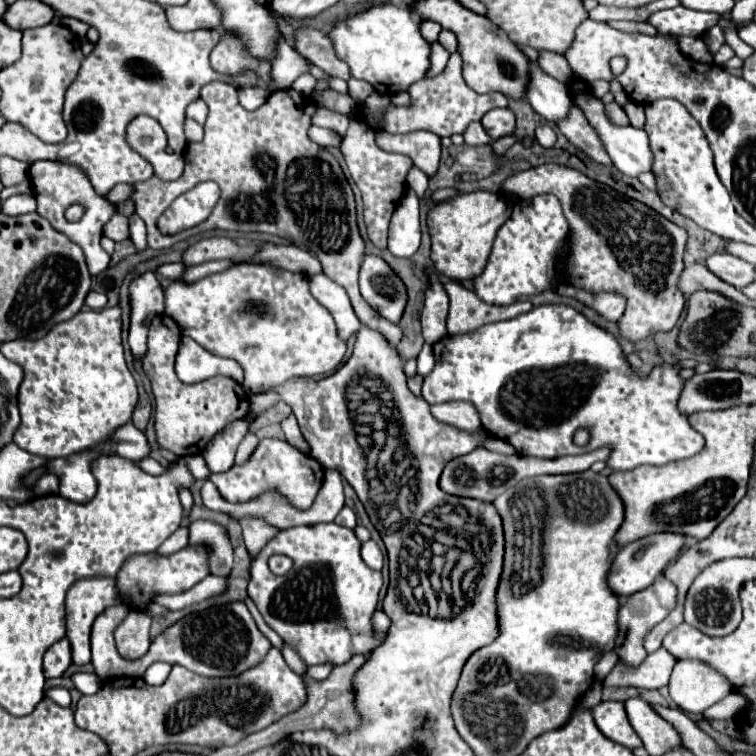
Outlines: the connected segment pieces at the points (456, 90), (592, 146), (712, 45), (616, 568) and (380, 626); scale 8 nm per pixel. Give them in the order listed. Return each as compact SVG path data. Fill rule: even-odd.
M454 52L446 64L446 68L434 78L422 78L408 88L410 104L408 106L394 106L390 104L380 120L380 126L390 134L408 134L416 130L428 130L442 136L462 134L466 124L480 120L492 108L506 108L508 100L504 94L476 94L462 78L462 58Z
M572 104L568 116L558 122L558 128L574 146L582 148L592 160L612 166L610 158L606 156L606 150L602 148L602 142L598 142L598 134L594 132L594 128L590 128L588 120L584 120L582 110L578 110L578 106Z
M720 26L710 28L710 30L706 32L706 36L704 36L704 42L708 44L710 52L712 52L712 54L716 54L716 52L720 50L720 46L724 44L724 30L722 30L722 34L720 34Z
M662 532L662 534L652 534L652 536L646 536L642 540L636 540L636 542L630 542L626 544L612 568L610 568L610 574L608 574L608 584L610 588L618 594L618 596L630 596L642 588L648 588L662 572L664 568L680 554L684 546L684 536L682 534L674 534L674 532Z
M378 608L376 610L376 614L374 614L374 627L379 632L386 633L390 626L390 616L382 610L382 608Z

